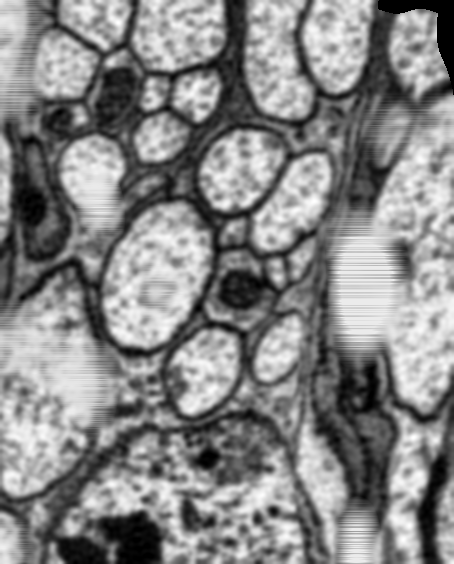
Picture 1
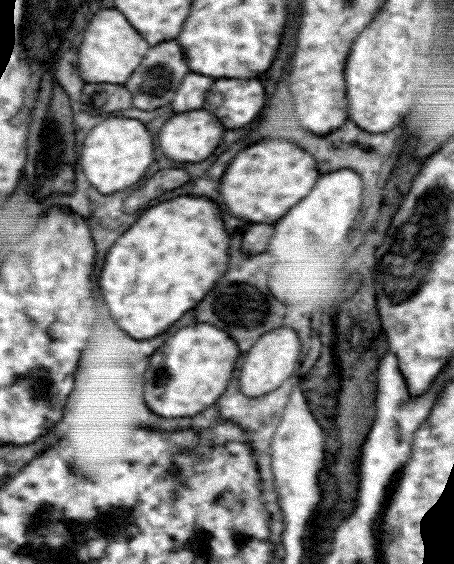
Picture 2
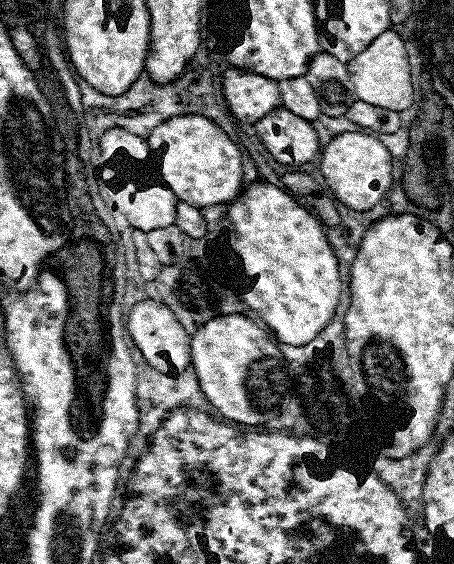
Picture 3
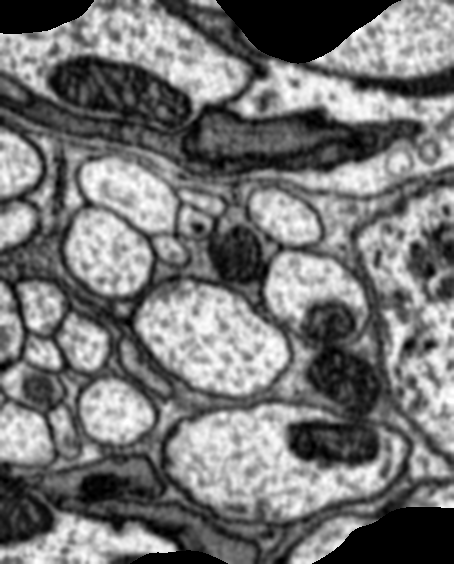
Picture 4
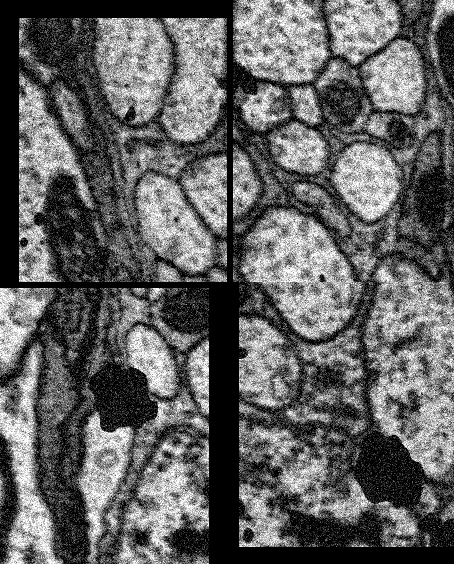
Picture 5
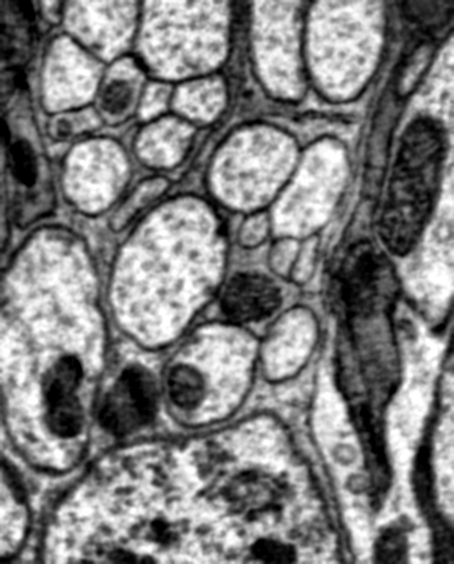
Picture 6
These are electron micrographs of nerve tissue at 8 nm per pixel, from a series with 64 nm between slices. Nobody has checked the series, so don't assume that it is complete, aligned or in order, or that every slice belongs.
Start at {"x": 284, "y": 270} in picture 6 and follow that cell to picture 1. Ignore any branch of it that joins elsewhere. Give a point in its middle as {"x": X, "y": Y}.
{"x": 276, "y": 275}

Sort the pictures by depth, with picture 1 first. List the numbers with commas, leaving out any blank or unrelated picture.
1, 5, 2, 6, 4, 3

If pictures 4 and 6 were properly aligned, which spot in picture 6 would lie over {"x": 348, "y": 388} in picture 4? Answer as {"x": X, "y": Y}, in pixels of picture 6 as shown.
{"x": 121, "y": 405}

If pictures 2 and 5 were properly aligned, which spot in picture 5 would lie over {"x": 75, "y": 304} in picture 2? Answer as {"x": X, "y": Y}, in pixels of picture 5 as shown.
{"x": 383, "y": 317}

